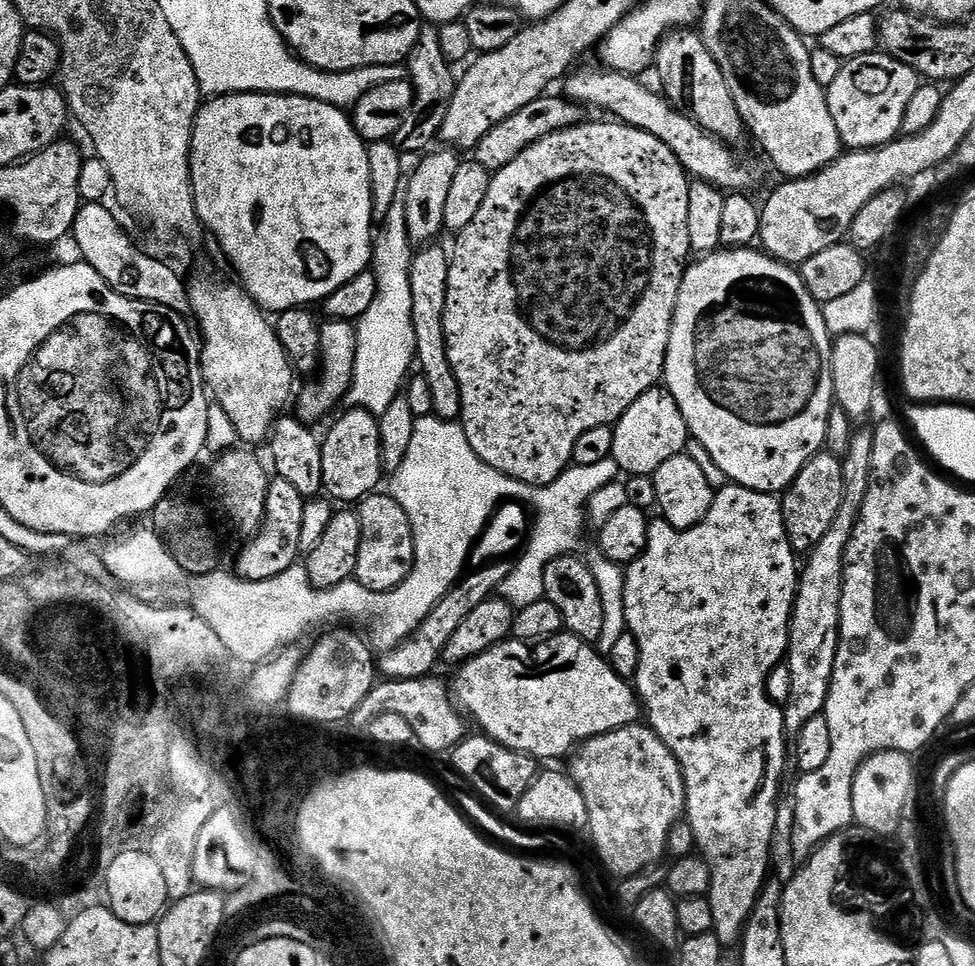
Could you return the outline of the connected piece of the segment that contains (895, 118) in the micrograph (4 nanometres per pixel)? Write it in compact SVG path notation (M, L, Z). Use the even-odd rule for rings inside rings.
M883 50L845 60L842 70L838 70L838 78L826 89L830 118L834 118L834 126L838 126L841 145L848 150L881 148L897 139L901 135L906 105L921 83L922 78L913 68Z

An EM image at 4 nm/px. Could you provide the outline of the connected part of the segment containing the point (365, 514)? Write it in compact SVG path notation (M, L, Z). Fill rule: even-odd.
M377 490L359 501L362 522L362 546L358 546L358 566L355 579L371 592L389 592L397 588L410 574L414 562L414 534L406 510L398 506L391 494Z

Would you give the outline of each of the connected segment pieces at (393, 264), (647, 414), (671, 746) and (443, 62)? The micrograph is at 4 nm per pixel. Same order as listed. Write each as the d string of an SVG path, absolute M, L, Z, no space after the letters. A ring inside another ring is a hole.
M407 179L398 184L397 197L373 239L370 270L377 279L378 291L372 305L355 323L354 378L342 401L345 409L364 408L377 416L385 413L391 402L401 395L416 354L410 281L410 266L416 252L406 230L407 185Z
M653 386L634 401L616 421L612 433L614 446L610 458L617 469L628 476L655 476L662 462L670 462L670 458L681 455L687 449L690 439L678 402L674 402L670 393L660 386Z
M729 483L713 495L712 505L706 518L693 528L675 528L667 520L656 518L649 523L646 550L633 564L627 565L624 574L624 623L630 636L636 639L640 657L636 660L634 687L640 698L647 727L655 732L662 742L678 758L682 778L686 786L684 810L686 823L694 830L699 855L710 866L710 890L707 898L710 911L714 913L712 931L718 942L725 946L739 945L744 927L758 902L764 881L769 879L768 859L772 856L772 835L776 832L776 799L780 796L780 779L784 776L784 759L790 756L790 740L784 730L784 709L768 696L766 682L770 670L774 670L785 659L788 650L788 629L792 622L792 606L796 603L798 587L797 553L792 551L792 542L784 525L784 505L771 492L759 492Z
M421 27L418 42L414 42L414 50L410 50L406 61L406 76L412 82L416 97L410 106L410 114L406 114L406 122L402 122L394 137L396 147L404 154L424 154L433 147L432 139L435 141L439 137L442 122L446 122L446 110L450 110L450 98L454 98L458 76L452 73L455 72L453 65L442 54L439 33L439 27Z

